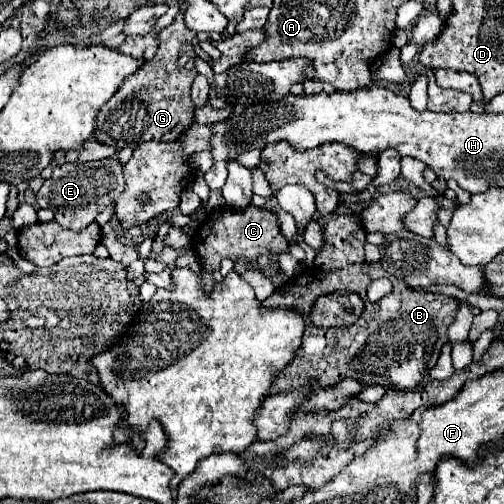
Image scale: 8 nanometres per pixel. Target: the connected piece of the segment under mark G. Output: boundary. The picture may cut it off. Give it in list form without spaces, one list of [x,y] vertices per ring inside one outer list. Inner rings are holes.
[[[179,11],[173,23],[159,31],[155,57],[127,77],[119,93],[99,111],[95,119],[95,141],[111,145],[117,151],[125,147],[135,149],[143,141],[177,141],[191,127],[195,105],[189,97],[189,89],[197,75],[193,37],[195,33],[185,27],[183,13]]]

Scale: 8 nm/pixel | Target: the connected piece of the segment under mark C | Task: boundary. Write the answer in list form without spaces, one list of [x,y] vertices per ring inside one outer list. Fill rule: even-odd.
[[[247,207],[245,211],[233,211],[233,209],[217,209],[211,211],[203,223],[195,229],[193,237],[191,237],[191,247],[199,257],[201,263],[201,289],[205,293],[211,293],[215,279],[213,279],[213,271],[219,269],[221,259],[243,259],[247,263],[251,263],[255,269],[259,269],[261,273],[275,275],[279,271],[273,255],[277,253],[287,253],[287,239],[281,235],[279,229],[279,221],[277,217],[267,211],[267,209],[259,209],[259,207]]]

